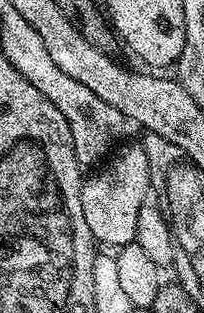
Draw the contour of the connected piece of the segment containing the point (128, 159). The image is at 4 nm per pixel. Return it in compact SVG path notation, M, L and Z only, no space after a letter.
M133 142L120 146L81 183L81 203L87 228L91 228L94 243L101 245L102 242L105 248L120 248L137 241L139 208L146 205L148 198L145 197L149 194L148 152Z

